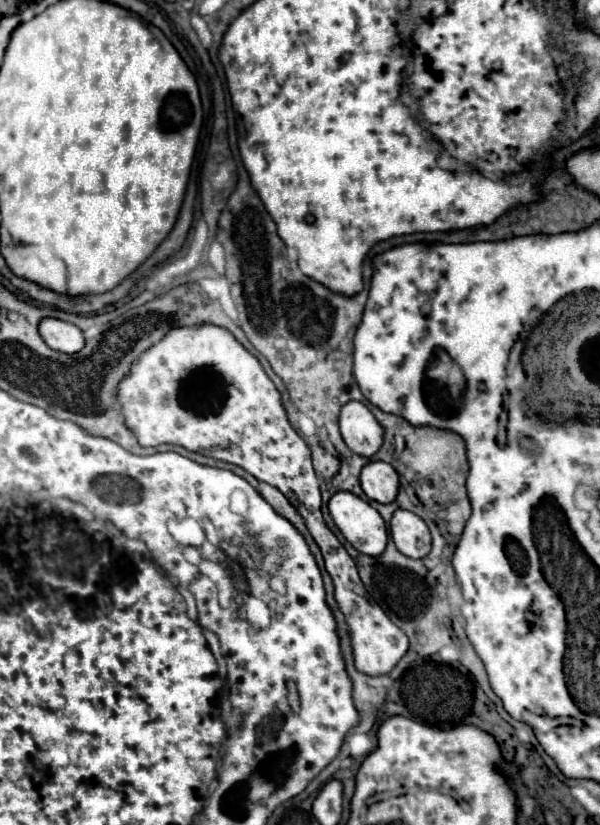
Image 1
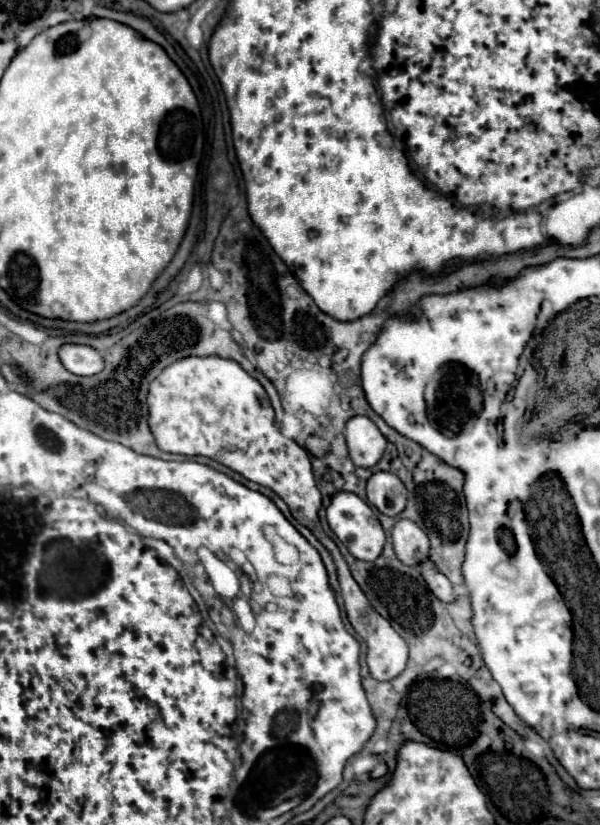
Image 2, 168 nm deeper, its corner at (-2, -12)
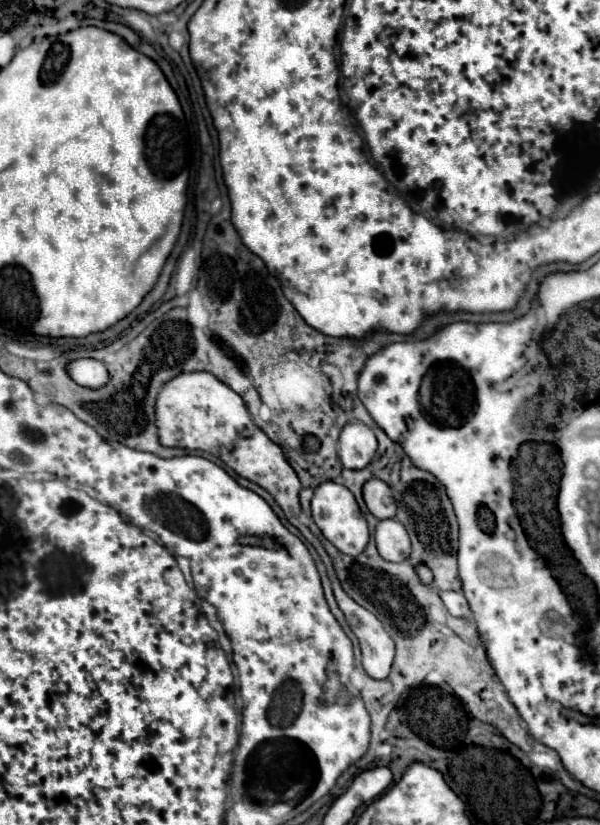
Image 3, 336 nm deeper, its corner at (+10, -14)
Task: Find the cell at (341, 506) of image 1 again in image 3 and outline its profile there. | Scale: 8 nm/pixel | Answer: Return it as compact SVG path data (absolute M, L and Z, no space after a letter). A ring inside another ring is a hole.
M333 481L321 483L315 491L315 497L311 501L311 511L313 511L313 521L317 523L317 527L321 529L321 533L345 555L357 557L359 553L365 551L367 541L369 541L369 529L367 529L367 521L359 511L359 505L353 497L353 493Z

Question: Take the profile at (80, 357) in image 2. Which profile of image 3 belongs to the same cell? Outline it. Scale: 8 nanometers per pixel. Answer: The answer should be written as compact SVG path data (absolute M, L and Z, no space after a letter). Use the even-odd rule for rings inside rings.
M75 359L69 361L65 369L71 379L83 387L103 387L103 383L107 383L107 369L97 359Z

